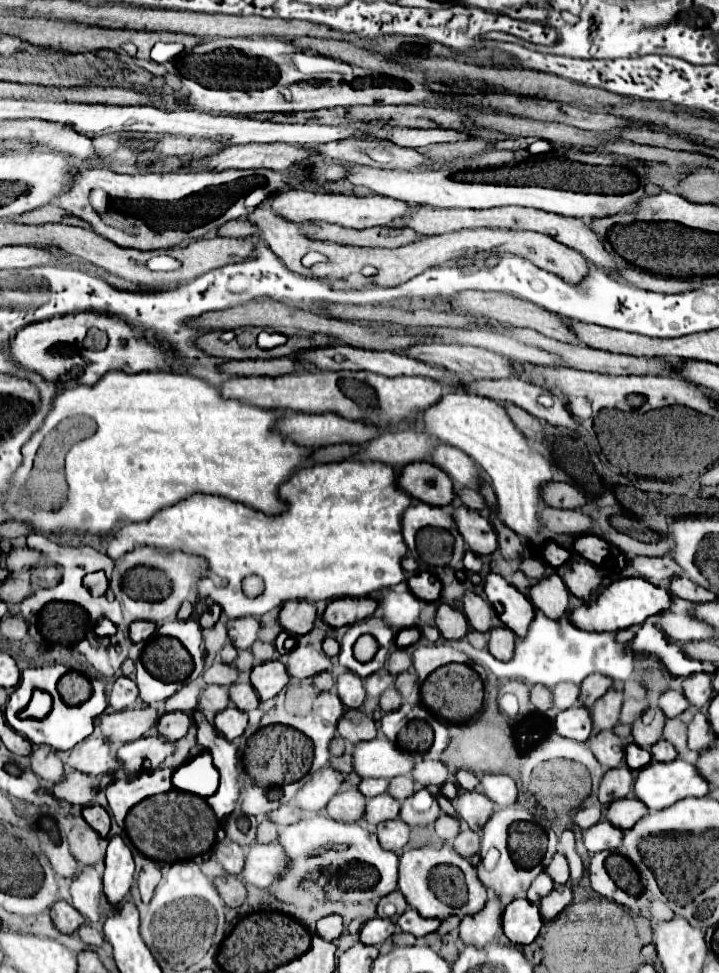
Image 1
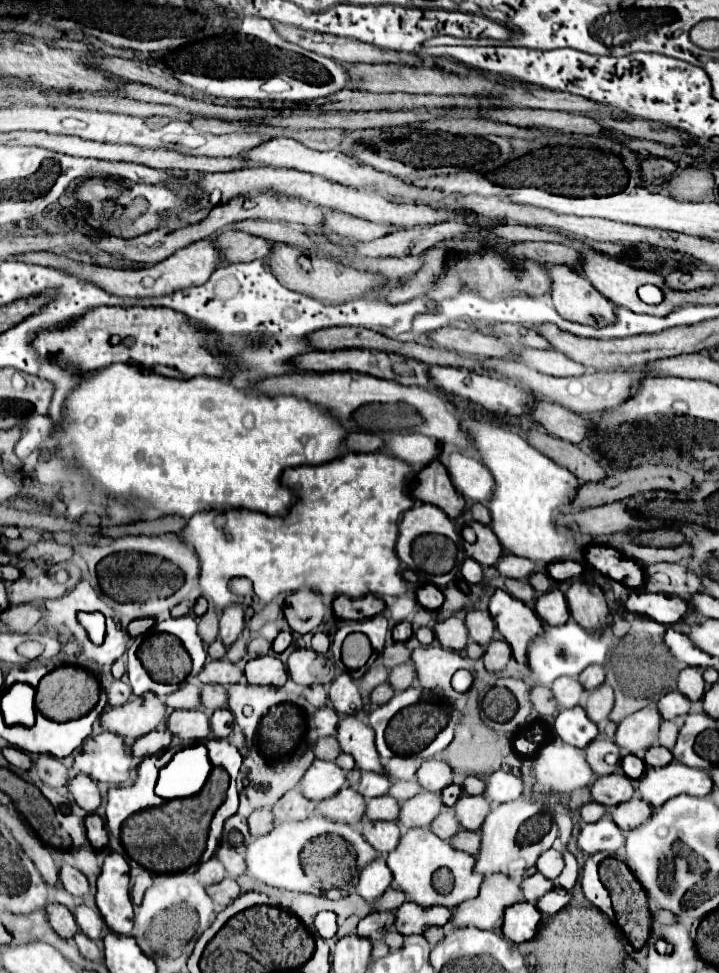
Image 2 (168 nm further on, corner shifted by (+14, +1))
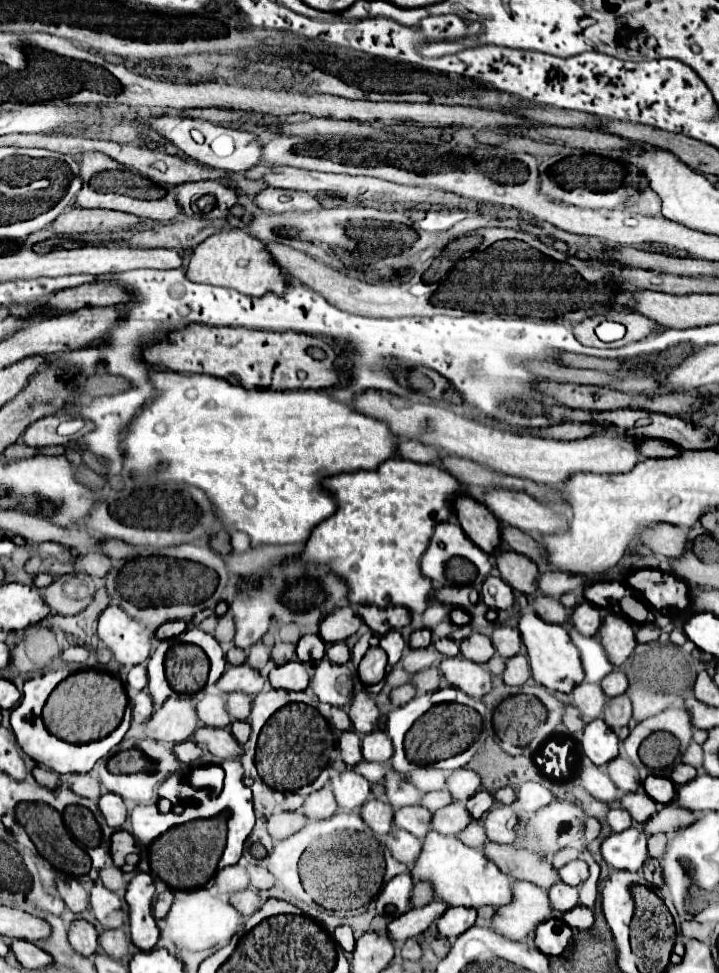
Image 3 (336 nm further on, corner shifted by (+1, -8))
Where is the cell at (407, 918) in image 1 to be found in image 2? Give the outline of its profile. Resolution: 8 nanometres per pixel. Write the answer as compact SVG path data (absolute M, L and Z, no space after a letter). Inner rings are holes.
M404 902L396 910L396 930L400 934L424 934L426 928L430 926L444 926L452 918L450 908L442 906L432 906L432 908L420 908L418 904Z

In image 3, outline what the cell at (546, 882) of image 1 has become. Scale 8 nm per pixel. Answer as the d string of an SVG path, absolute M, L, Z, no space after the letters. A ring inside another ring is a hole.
M557 881L549 891L549 901L551 901L551 907L557 909L557 911L569 911L573 909L575 905L579 905L579 899L577 899L577 889L575 887L569 887L565 885L563 881Z

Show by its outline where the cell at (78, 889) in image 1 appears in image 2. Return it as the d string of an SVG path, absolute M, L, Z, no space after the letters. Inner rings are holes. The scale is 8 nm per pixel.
M78 906L76 912L74 912L76 920L78 920L78 926L82 928L82 932L92 938L92 940L98 940L102 938L102 926L104 926L104 920L98 912L94 912L92 908L88 906Z

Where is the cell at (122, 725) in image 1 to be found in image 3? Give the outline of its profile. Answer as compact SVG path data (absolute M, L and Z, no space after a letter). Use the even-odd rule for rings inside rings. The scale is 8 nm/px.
M169 697L145 723L145 735L155 741L181 743L197 729L195 707L189 699Z

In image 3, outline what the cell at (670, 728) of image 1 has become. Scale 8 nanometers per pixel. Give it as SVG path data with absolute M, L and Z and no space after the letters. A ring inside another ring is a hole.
M691 741L691 743L687 745L687 749L685 749L685 751L679 755L679 759L681 759L681 763L693 765L693 767L697 769L697 773L699 773L699 771L703 771L703 769L701 769L701 761L703 761L701 745L697 745L695 741Z

